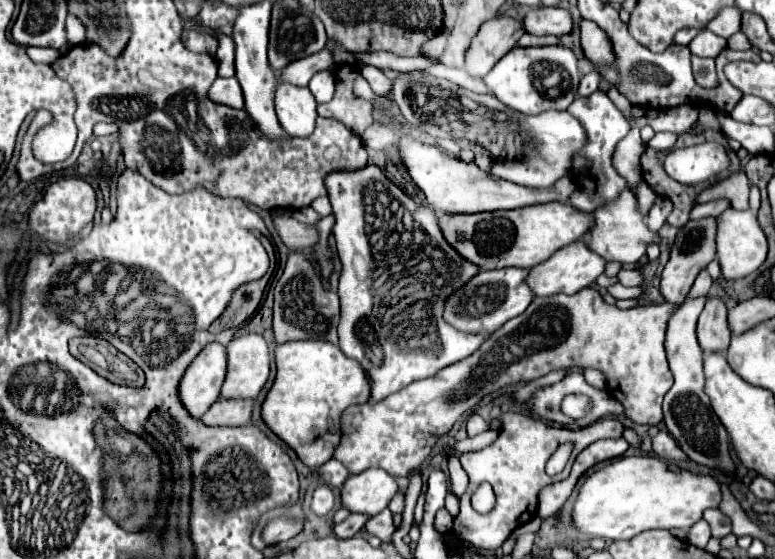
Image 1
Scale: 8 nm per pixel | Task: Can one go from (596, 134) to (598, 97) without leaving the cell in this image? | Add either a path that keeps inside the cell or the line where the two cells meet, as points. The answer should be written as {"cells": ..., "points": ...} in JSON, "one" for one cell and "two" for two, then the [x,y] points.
{"cells":"one","points":[[600,110]]}

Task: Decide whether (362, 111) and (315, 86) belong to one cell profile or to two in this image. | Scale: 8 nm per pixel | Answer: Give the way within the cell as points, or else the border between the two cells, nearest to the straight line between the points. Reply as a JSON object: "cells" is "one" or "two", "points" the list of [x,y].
{"cells":"two","points":[[328,102],[331,102],[333,100],[333,95],[335,94],[335,77],[333,77],[332,70]]}

